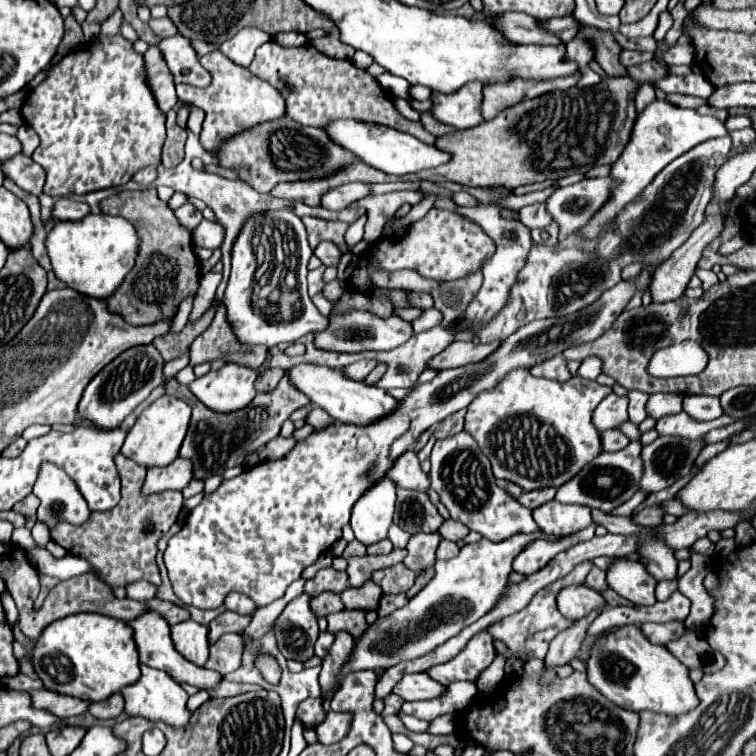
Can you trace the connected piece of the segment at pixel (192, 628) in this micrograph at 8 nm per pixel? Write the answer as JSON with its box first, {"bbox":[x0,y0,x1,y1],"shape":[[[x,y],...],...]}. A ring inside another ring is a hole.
{"bbox":[171,620,209,666],"shape":[[[193,620],[171,626],[171,638],[181,656],[197,666],[203,666],[209,658],[209,628]]]}

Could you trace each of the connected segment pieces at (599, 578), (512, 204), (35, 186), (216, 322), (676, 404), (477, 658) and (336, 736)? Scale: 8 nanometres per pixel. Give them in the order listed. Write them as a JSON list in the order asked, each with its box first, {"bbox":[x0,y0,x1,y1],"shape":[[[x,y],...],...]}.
[{"bbox":[585,568,609,592],"shape":[[[593,568],[593,570],[589,572],[589,576],[587,576],[585,584],[587,584],[589,588],[597,588],[599,592],[605,592],[605,590],[609,588],[609,586],[607,586],[607,582],[605,582],[605,572],[603,572],[603,570],[599,570],[599,568]]]},{"bbox":[499,187,555,210],"shape":[[[548,187],[544,190],[533,192],[530,194],[517,196],[514,194],[509,195],[507,198],[501,199],[499,203],[507,208],[519,210],[523,206],[527,206],[537,202],[545,202],[549,196],[555,191],[555,188]]]},{"bbox":[3,154,45,196],"shape":[[[17,154],[17,158],[3,162],[3,166],[5,166],[5,176],[11,178],[25,192],[33,196],[39,196],[43,192],[45,170],[41,170],[41,166],[33,158],[25,154]]]},{"bbox":[189,306,267,370],"shape":[[[219,306],[211,326],[201,336],[197,336],[197,340],[191,344],[189,366],[197,366],[201,362],[221,358],[225,362],[259,370],[265,356],[267,356],[265,346],[245,346],[237,342],[237,338],[233,338],[233,332],[229,330],[229,322],[225,322],[225,308]]]},{"bbox":[647,394,683,420],"shape":[[[653,394],[647,402],[647,414],[653,416],[655,420],[667,414],[677,414],[681,412],[681,402],[683,402],[683,396],[679,394]]]},{"bbox":[427,632,495,684],"shape":[[[479,632],[475,634],[469,644],[449,662],[441,666],[433,666],[427,670],[427,674],[441,682],[441,684],[453,684],[457,680],[477,680],[477,676],[493,662],[495,658],[495,648],[493,648],[493,636],[489,632]]]},{"bbox":[317,712,353,744],"shape":[[[329,712],[325,720],[317,726],[317,736],[321,744],[335,744],[349,734],[349,726],[353,722],[353,714],[345,712]]]}]

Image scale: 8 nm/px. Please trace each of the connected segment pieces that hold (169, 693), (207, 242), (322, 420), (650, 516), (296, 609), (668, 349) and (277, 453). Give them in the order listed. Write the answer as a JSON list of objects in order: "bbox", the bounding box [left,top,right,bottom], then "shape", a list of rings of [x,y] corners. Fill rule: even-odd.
[{"bbox":[121,664,191,728],"shape":[[[141,664],[141,678],[131,684],[125,686],[121,690],[123,698],[125,698],[125,714],[127,716],[141,716],[147,718],[151,722],[165,722],[171,728],[185,728],[191,720],[191,710],[187,708],[187,698],[189,694],[167,674],[155,668],[149,668],[145,664]]]},{"bbox":[193,220,225,248],"shape":[[[203,220],[195,230],[193,230],[193,238],[195,238],[195,244],[197,246],[203,246],[203,248],[217,248],[221,246],[223,238],[225,238],[225,228],[219,226],[217,222],[207,222]]]},{"bbox":[305,406,335,430],"shape":[[[313,406],[313,408],[311,408],[311,412],[307,414],[305,422],[311,424],[315,430],[321,430],[321,428],[325,428],[325,426],[335,424],[335,420],[333,420],[323,408],[319,408],[319,406]]]},{"bbox":[631,506,663,526],"shape":[[[651,506],[651,508],[645,508],[645,510],[637,512],[637,514],[633,514],[631,520],[635,524],[643,524],[643,526],[657,526],[657,524],[663,522],[661,516],[663,516],[663,510],[659,506]]]},{"bbox":[273,594,319,660],"shape":[[[299,594],[293,598],[279,618],[273,624],[273,632],[277,638],[279,652],[289,660],[309,660],[313,656],[313,646],[319,634],[317,626],[317,616],[309,606],[311,596],[309,594]]]},{"bbox":[647,340,709,378],"shape":[[[683,340],[657,350],[647,364],[647,372],[657,378],[693,376],[693,374],[701,374],[707,362],[709,362],[709,354],[701,348],[699,342]]]},{"bbox":[259,436,297,460],"shape":[[[277,436],[271,442],[267,442],[267,446],[259,452],[259,458],[261,460],[277,460],[277,458],[285,456],[295,444],[297,444],[295,438],[281,438],[281,436]]]}]

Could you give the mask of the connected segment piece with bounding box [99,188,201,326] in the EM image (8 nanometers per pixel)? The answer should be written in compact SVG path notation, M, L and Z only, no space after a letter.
M153 188L143 192L119 192L105 198L99 208L103 214L125 216L141 240L133 270L107 300L111 312L119 312L133 326L149 326L161 320L173 322L179 304L187 296L197 296L199 290L201 264L193 252L191 232L177 220L169 204L159 200Z

